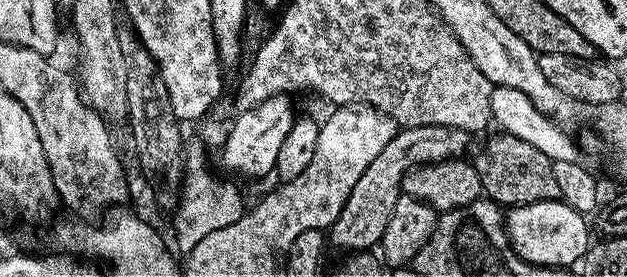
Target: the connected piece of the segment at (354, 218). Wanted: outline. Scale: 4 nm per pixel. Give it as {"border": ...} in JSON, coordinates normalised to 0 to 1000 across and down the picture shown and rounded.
{"border":[[[640,462],[633,487],[624,498],[624,513],[617,513],[611,542],[604,542],[598,585],[592,585],[592,599],[585,599],[585,614],[573,628],[573,657],[566,657],[560,700],[553,700],[553,729],[547,729],[541,787],[534,787],[534,801],[523,827],[523,877],[537,895],[552,895],[552,913],[557,917],[600,899],[611,859],[611,830],[617,830],[624,758],[630,758],[630,729],[643,704],[640,661],[646,632],[667,592],[697,592],[703,578],[740,567],[748,505],[750,480],[730,462]]]}

